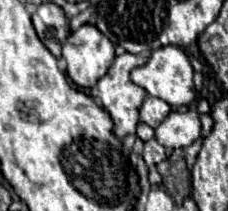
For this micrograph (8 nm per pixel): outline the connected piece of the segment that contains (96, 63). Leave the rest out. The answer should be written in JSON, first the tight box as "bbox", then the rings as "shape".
{"bbox":[62,25,114,87],"shape":[[[82,25],[72,31],[62,45],[62,57],[68,63],[68,77],[78,87],[94,87],[96,81],[106,75],[106,69],[114,61],[114,45],[94,25]]]}

